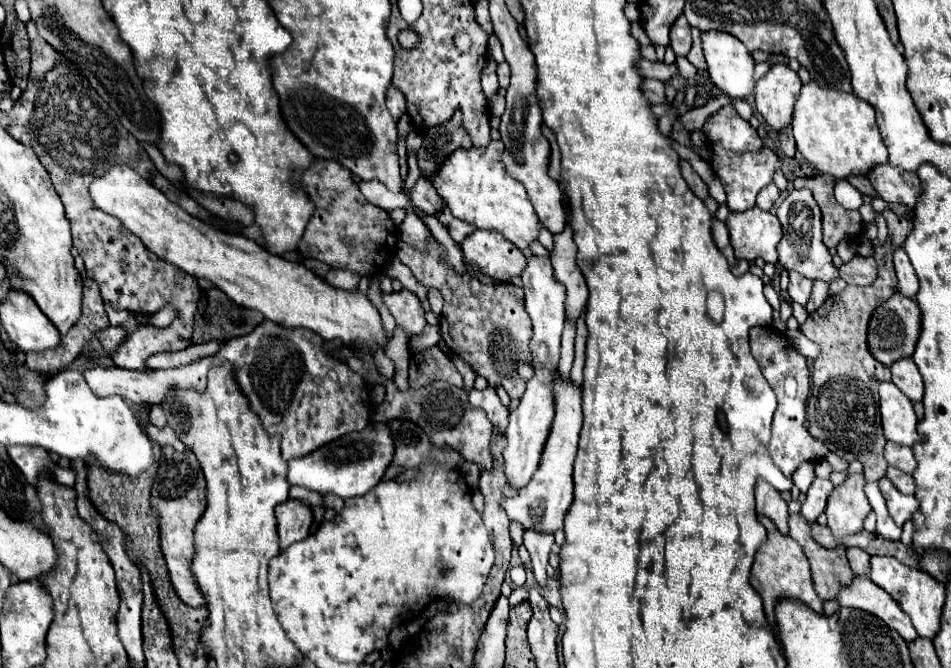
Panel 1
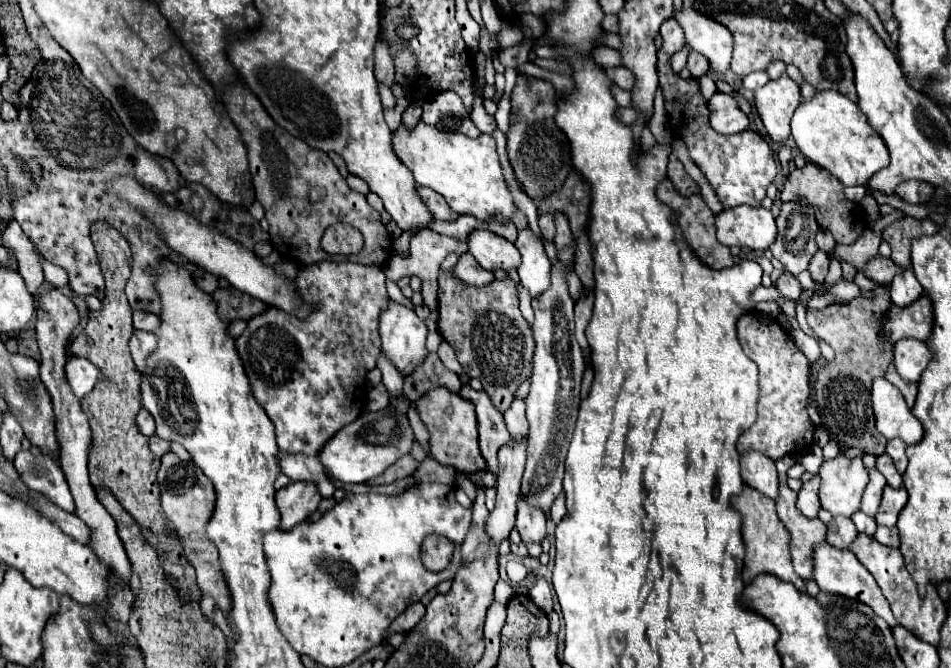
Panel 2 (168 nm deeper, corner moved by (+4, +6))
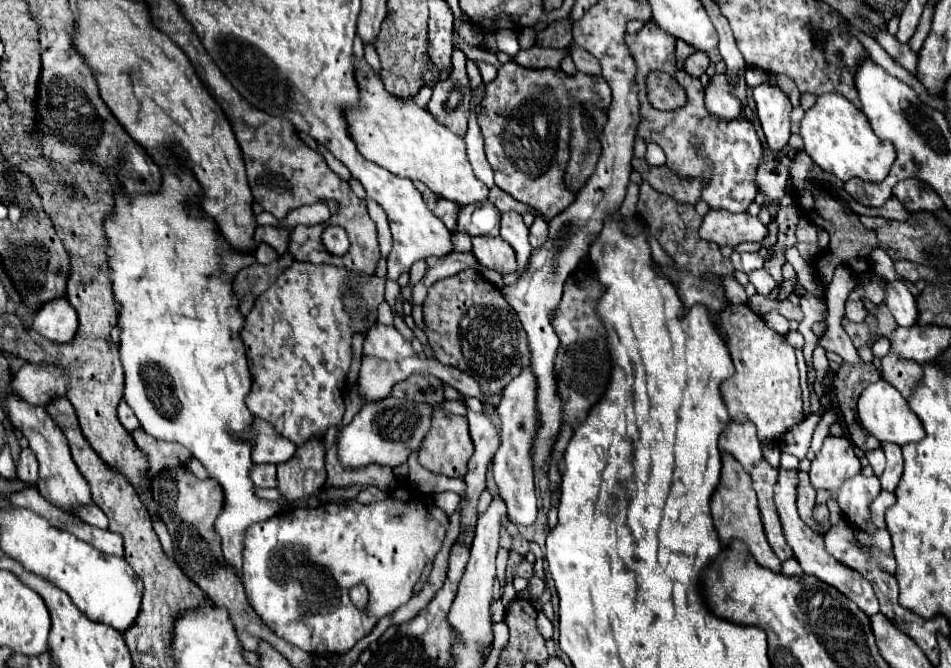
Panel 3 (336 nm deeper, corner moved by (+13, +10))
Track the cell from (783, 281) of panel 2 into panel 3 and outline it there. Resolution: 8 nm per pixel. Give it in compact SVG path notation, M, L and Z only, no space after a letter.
M762 268L762 270L752 270L750 274L748 274L748 280L750 280L750 284L754 284L754 288L756 288L756 292L758 294L770 294L770 290L776 286L776 282L772 280L772 276L770 274L766 274L766 270Z

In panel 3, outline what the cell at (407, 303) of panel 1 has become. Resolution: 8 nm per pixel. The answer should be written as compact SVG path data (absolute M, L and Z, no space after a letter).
M376 324L364 338L364 352L362 352L362 366L360 366L360 374L358 374L358 392L360 392L360 398L370 404L374 400L382 400L382 398L388 398L394 384L406 380L412 372L416 370L422 370L422 372L428 372L428 374L434 374L436 378L448 382L450 386L454 386L460 394L466 394L466 396L476 396L480 402L484 404L490 404L494 408L498 408L498 402L502 400L502 392L498 394L484 394L482 388L478 386L478 382L474 378L470 378L468 374L452 368L452 366L442 366L436 358L434 360L428 360L424 354L414 354L412 350L412 344L406 342L402 338L402 334L394 328L394 326L384 326L384 324Z

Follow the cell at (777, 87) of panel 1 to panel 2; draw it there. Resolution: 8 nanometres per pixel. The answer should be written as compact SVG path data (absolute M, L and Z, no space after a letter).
M787 74L755 90L755 108L775 142L783 142L791 134L789 122L799 100L799 86Z

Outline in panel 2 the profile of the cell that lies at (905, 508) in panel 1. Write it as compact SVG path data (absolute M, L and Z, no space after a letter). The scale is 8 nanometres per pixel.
M885 486L883 488L883 500L881 500L881 510L877 514L877 524L883 526L895 526L899 512L903 510L903 506L907 504L907 490L905 488L891 488Z

